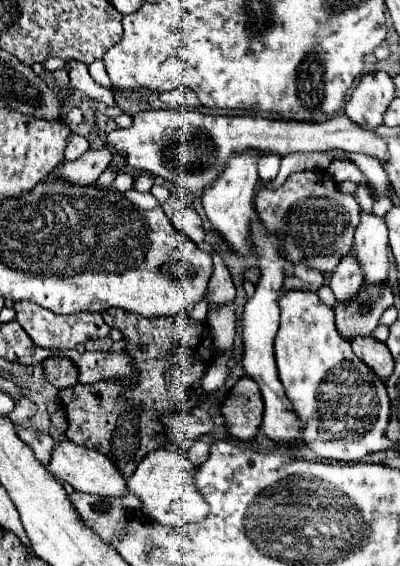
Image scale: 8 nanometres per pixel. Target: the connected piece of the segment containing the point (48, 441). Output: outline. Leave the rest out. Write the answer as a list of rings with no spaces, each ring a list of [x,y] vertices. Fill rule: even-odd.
[[[20,430],[18,432],[20,440],[24,444],[28,444],[34,452],[34,456],[38,458],[38,462],[42,462],[44,466],[50,462],[50,454],[54,448],[54,438],[48,432],[38,432],[38,430]]]

